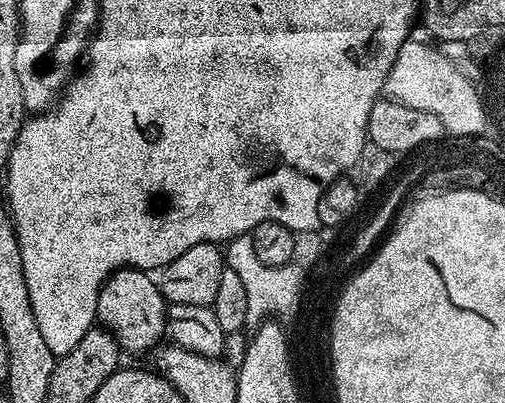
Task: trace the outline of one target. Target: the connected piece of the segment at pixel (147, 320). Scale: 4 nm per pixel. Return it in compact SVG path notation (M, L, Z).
M123 268L102 285L98 294L97 323L118 337L118 346L123 353L157 349L167 335L168 302L162 297L159 281L150 276L153 275L141 268Z

